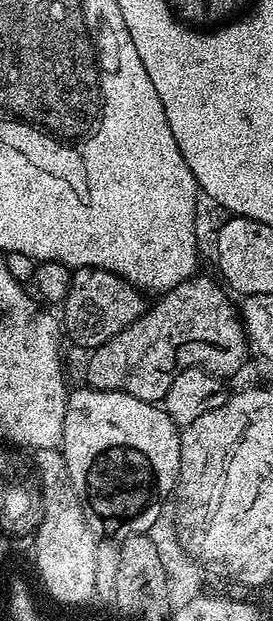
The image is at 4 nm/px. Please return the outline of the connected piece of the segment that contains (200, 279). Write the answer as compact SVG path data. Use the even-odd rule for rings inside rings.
M197 273L174 285L174 289L163 292L157 298L160 300L145 310L144 316L89 354L92 356L88 359L87 386L99 391L140 387L140 379L132 379L132 367L116 367L116 371L108 371L108 367L100 367L100 363L108 363L108 359L112 359L112 363L140 363L140 359L144 359L144 363L148 363L148 359L160 363L160 355L156 355L156 335L172 335L172 363L188 363L223 381L228 379L227 375L238 374L248 351L250 355L250 340L244 334L237 304L235 307L228 300L229 292L217 283L203 273ZM104 379L112 379L112 383L104 383Z

